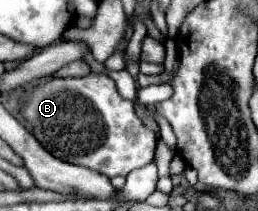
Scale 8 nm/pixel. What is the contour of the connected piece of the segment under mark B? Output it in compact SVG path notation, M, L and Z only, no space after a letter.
M89 74L83 78L51 78L49 82L31 86L31 90L25 92L19 110L23 120L31 126L33 136L47 152L51 152L59 160L97 170L109 178L127 176L131 170L149 164L155 156L157 136L141 124L141 120L135 116L133 102L125 100L117 90L115 80L105 74Z

